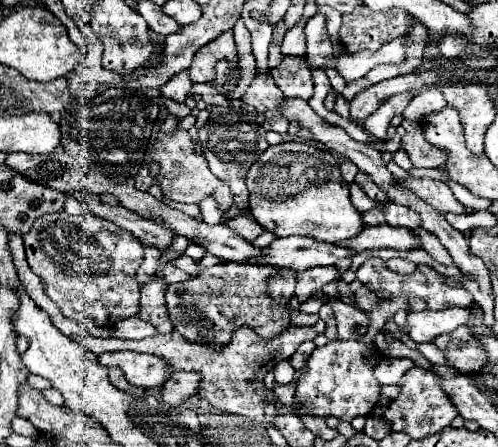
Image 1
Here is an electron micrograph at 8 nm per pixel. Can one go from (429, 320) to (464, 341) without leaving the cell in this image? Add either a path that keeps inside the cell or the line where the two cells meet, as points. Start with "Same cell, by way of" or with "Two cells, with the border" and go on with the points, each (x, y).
Two cells, with the border (432, 342), (437, 336), (451, 333), (452, 331), (455, 331), (457, 328), (459, 328), (460, 325), (470, 326)

